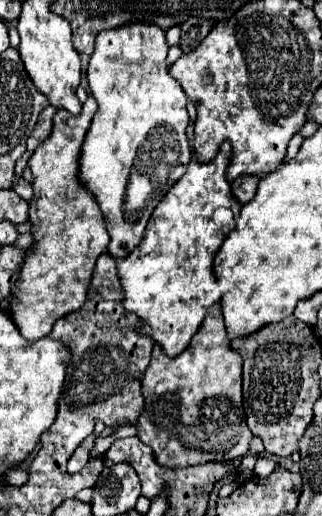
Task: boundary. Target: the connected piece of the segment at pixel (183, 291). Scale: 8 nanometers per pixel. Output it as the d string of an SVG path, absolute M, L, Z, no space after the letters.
M224 142L220 154L210 164L188 164L186 174L154 208L142 242L118 262L124 308L146 322L142 332L162 346L164 354L170 358L186 350L208 308L222 296L222 292L216 288L212 262L224 242L224 234L212 222L212 214L222 206L230 208L234 214L240 214L240 204L234 200L226 180L230 148L232 146Z

